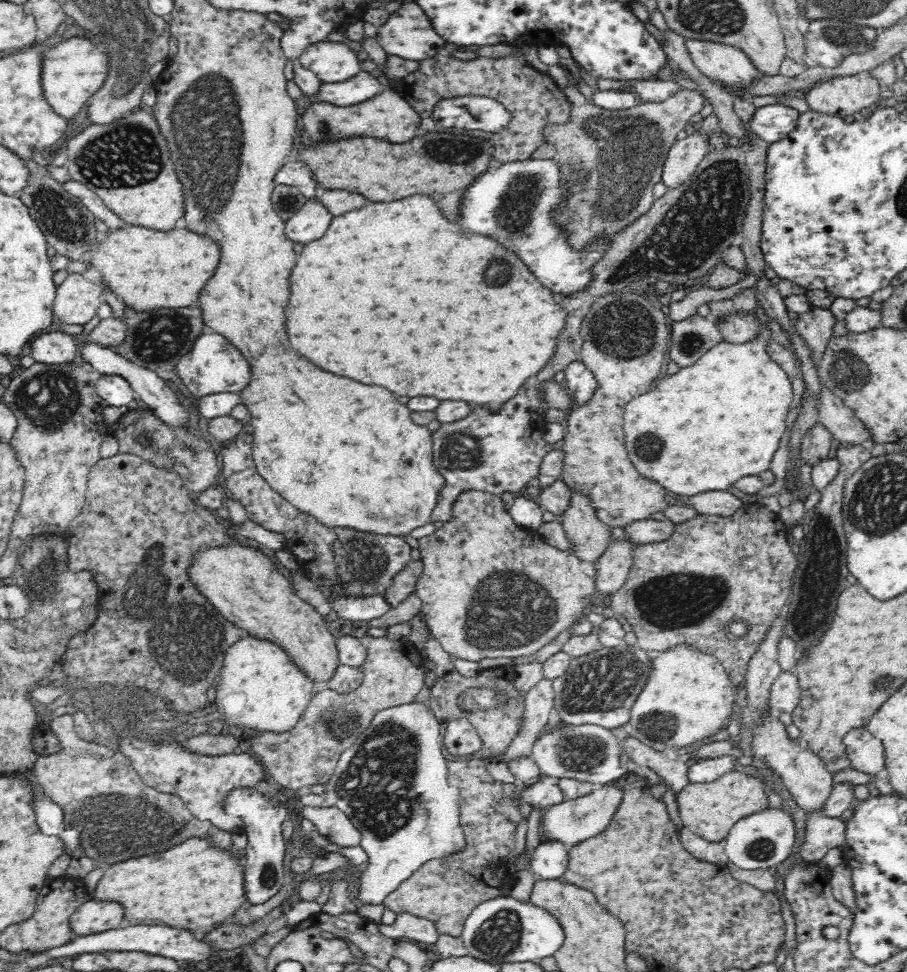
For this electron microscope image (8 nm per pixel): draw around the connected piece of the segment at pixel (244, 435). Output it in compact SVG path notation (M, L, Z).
M246 427L234 440L226 443L221 452L224 463L224 479L221 482L226 484L233 500L244 506L247 520L271 532L285 535L285 546L294 555L298 570L303 570L303 574L314 573L316 587L325 594L329 604L340 596L384 596L386 588L392 586L394 577L412 560L410 551L413 548L404 541L404 537L326 527L314 516L300 512L275 492L258 473L253 460L252 443L253 436Z

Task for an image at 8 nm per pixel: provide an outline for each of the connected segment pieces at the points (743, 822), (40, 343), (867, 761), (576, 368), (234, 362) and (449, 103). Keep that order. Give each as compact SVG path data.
M770 808L741 818L728 831L725 838L728 860L744 870L768 869L784 862L796 842L796 826L786 810Z
M61 331L40 334L31 344L31 356L43 364L70 364L79 352L79 339Z
M866 727L850 730L844 736L843 743L852 768L872 777L885 768L884 746Z
M579 358L574 359L564 369L567 390L571 393L573 405L578 408L585 405L597 387L595 376L588 369L588 365Z
M202 333L194 342L192 350L178 360L176 364L176 373L182 379L186 389L192 392L194 401L201 399L203 396L219 393L230 392L238 393L248 384L250 380L250 366L242 358L238 350L226 342L226 338L216 334Z
M472 95L442 99L432 112L433 120L444 128L484 130L492 134L508 126L510 115L497 100Z

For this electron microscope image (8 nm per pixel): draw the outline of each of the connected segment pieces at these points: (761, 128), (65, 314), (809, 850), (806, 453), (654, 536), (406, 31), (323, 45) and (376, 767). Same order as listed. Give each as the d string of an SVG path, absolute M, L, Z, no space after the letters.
M772 104L758 108L754 118L750 120L750 131L766 142L773 143L786 138L790 134L801 113L791 106L783 106L783 104Z
M68 273L66 279L56 288L53 304L54 316L58 316L66 324L86 324L97 314L101 305L100 294L102 294L102 291L101 285L90 282L90 280L84 278L82 273Z
M806 812L805 841L801 846L801 859L818 862L830 848L843 848L846 821L830 818L822 812Z
M818 422L814 428L804 434L801 447L801 464L814 467L828 459L830 451L831 433Z
M670 520L635 521L624 527L626 536L623 539L630 541L634 546L662 542L672 537L675 526Z
M414 1L409 4L402 3L399 10L390 14L388 22L378 27L378 35L375 40L389 55L411 61L422 61L443 53L446 44L432 27L428 15Z
M318 42L296 58L304 68L314 71L322 82L344 82L360 72L362 55L342 42Z
M408 702L402 703L400 706L390 707L381 710L372 718L370 726L363 732L357 739L351 739L347 742L345 751L340 754L338 764L334 770L334 774L330 780L325 783L325 806L337 806L353 823L354 826L361 832L360 846L365 850L368 855L368 864L366 868L354 877L354 882L360 885L358 898L364 904L382 904L385 898L394 892L407 878L410 878L424 863L432 859L444 859L450 857L452 854L465 849L465 834L463 833L463 825L460 822L460 813L456 809L456 800L450 800L448 794L448 782L446 777L447 760L442 755L442 742L440 742L440 722L434 716L434 713L424 703Z

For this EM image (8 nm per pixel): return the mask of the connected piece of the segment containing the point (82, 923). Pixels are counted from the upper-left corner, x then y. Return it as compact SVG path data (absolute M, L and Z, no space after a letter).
M90 898L71 914L70 925L74 934L86 936L120 928L122 918L124 909L120 903Z

